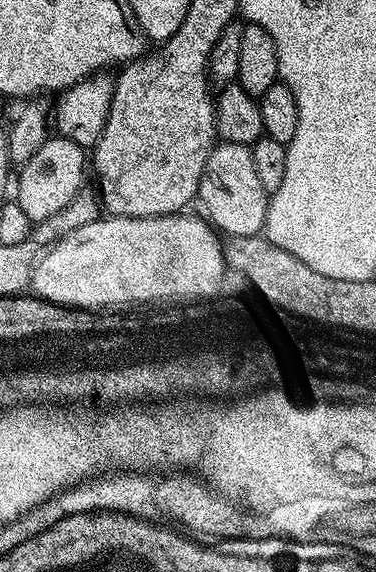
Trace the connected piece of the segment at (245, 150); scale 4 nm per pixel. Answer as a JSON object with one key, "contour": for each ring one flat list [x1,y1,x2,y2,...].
{"contour":[[218,142,207,157,197,194,199,203,205,206,204,214,208,222,222,236,251,237,264,232,269,195,259,182,259,176,255,174,255,161,249,147]]}

